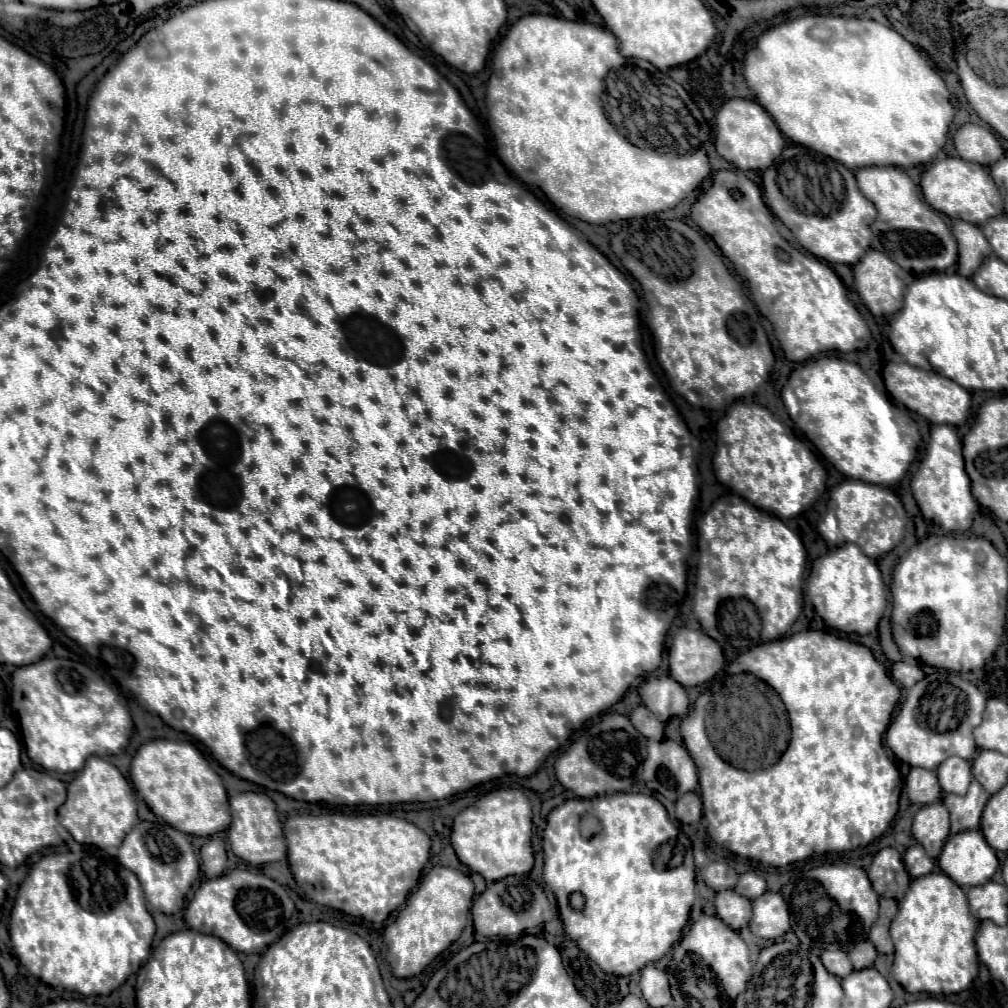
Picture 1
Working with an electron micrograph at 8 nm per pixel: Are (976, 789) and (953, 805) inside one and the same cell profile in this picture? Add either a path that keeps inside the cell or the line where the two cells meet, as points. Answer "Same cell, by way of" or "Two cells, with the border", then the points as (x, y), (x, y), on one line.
Same cell, by way of (962, 809)

